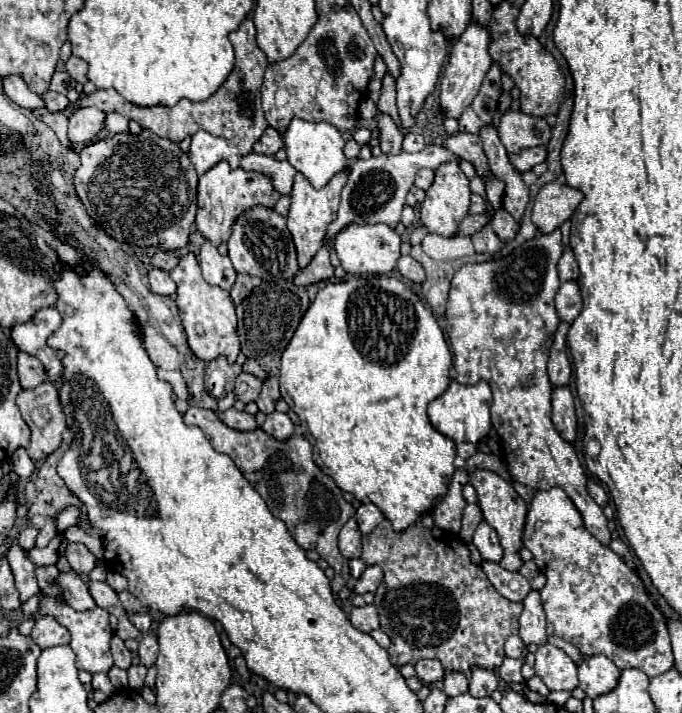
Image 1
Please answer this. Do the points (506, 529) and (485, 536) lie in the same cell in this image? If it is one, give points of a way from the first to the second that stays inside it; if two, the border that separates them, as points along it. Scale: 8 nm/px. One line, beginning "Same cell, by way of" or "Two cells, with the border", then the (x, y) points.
Two cells, with the border (484, 521), (495, 530), (499, 537), (499, 542), (504, 552), (500, 563)

